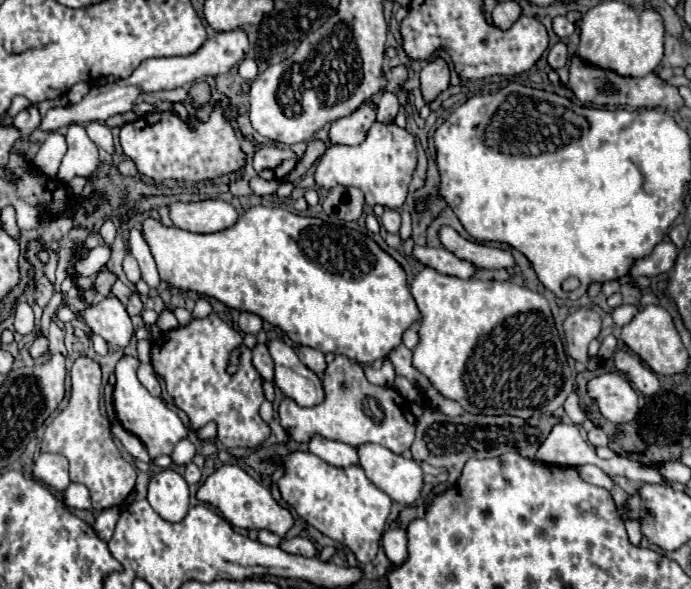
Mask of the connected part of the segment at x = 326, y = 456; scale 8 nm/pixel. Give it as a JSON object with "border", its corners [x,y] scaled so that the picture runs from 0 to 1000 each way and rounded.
{"border":[[[457,739],[457,742],[452,742],[446,759],[454,772],[460,772],[466,783],[472,783],[483,793],[518,789],[518,766],[512,759],[501,756],[501,752],[478,749],[478,745],[469,745],[469,742]]]}

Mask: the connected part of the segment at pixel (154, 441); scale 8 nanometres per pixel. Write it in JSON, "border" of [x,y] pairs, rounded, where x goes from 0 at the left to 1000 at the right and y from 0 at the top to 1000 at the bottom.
{"border":[[[177,606],[168,620],[168,654],[165,654],[165,694],[177,725],[194,735],[205,752],[211,752],[214,772],[223,779],[229,772],[246,772],[252,756],[272,742],[272,732],[255,698],[243,694],[232,674],[220,674],[197,640],[203,613],[197,606]]]}

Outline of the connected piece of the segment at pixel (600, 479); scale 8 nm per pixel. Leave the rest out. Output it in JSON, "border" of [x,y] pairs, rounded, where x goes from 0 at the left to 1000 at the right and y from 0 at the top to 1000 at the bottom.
{"border":[[[839,789],[839,793],[831,793],[839,806],[839,813],[845,813],[848,820],[857,820],[857,823],[865,823],[865,827],[874,827],[874,830],[883,830],[889,823],[889,817],[865,793],[860,789]]]}

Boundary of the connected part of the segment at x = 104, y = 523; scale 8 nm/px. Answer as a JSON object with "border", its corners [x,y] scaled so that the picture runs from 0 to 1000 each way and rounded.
{"border":[[[159,861],[153,868],[148,868],[142,878],[139,878],[139,888],[136,888],[136,902],[142,905],[145,915],[156,919],[162,912],[162,902],[165,902],[165,891],[171,885],[171,874],[174,874],[174,861]]]}

